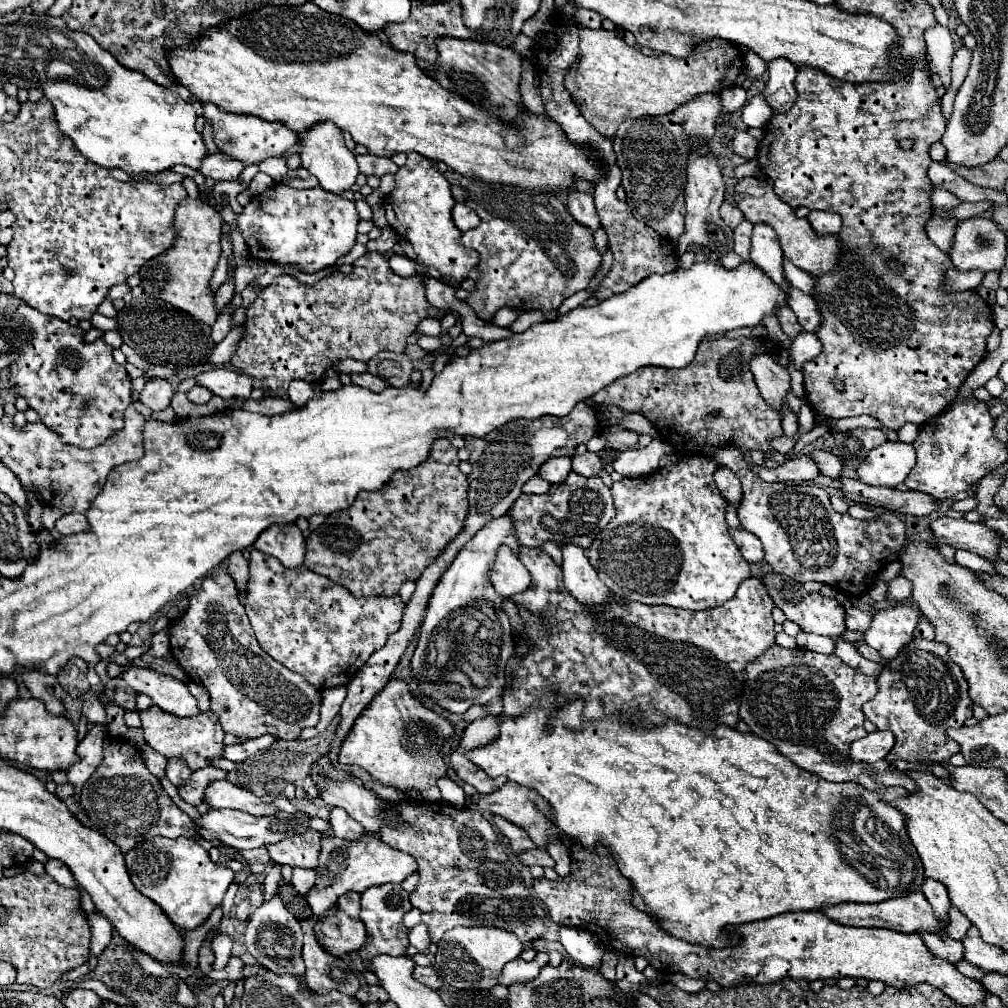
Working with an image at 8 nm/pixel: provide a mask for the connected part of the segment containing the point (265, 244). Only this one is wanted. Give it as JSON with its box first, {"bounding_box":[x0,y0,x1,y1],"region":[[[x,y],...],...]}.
{"bounding_box":[235,186,359,274],"region":[[[273,186],[251,202],[235,218],[239,232],[245,238],[251,258],[297,264],[301,272],[313,274],[327,266],[333,266],[341,256],[349,254],[357,238],[359,214],[355,202],[341,198],[339,194],[325,192],[321,186],[311,190],[295,190],[289,186]]]}

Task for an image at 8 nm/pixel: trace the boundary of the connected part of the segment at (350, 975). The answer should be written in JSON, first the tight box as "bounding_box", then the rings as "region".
{"bounding_box":[303,934,361,996],"region":[[[305,934],[303,960],[307,966],[305,980],[313,992],[329,994],[331,990],[339,990],[347,996],[357,994],[361,986],[357,974],[349,968],[349,964],[343,958],[335,958],[323,952],[313,934]]]}

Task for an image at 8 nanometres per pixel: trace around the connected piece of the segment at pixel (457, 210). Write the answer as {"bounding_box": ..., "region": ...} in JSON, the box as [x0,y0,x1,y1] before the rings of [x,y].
{"bounding_box":[451,204,481,232],"region":[[[455,204],[453,206],[453,210],[451,210],[451,218],[453,218],[453,224],[461,230],[461,232],[467,232],[469,228],[475,228],[481,220],[477,218],[477,214],[471,210],[471,208],[467,208],[465,204]]]}

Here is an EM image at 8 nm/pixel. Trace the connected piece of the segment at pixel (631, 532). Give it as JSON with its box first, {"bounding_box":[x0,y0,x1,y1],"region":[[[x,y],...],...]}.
{"bounding_box":[585,456,751,610],"region":[[[691,456],[691,458],[681,458],[677,464],[665,466],[655,470],[655,474],[647,476],[647,478],[623,478],[621,482],[611,486],[611,494],[613,494],[613,502],[615,502],[615,518],[599,532],[599,536],[593,540],[591,548],[585,550],[587,558],[591,560],[591,566],[597,570],[599,580],[619,598],[625,600],[637,600],[643,604],[665,604],[665,606],[673,606],[673,608],[685,608],[685,610],[705,610],[705,608],[713,608],[723,604],[725,600],[733,598],[739,584],[747,578],[751,578],[751,566],[749,562],[741,556],[737,544],[733,542],[727,522],[725,522],[725,506],[727,502],[721,498],[721,494],[717,492],[715,480],[713,480],[713,472],[717,470],[717,462],[713,458],[707,456]]]}

